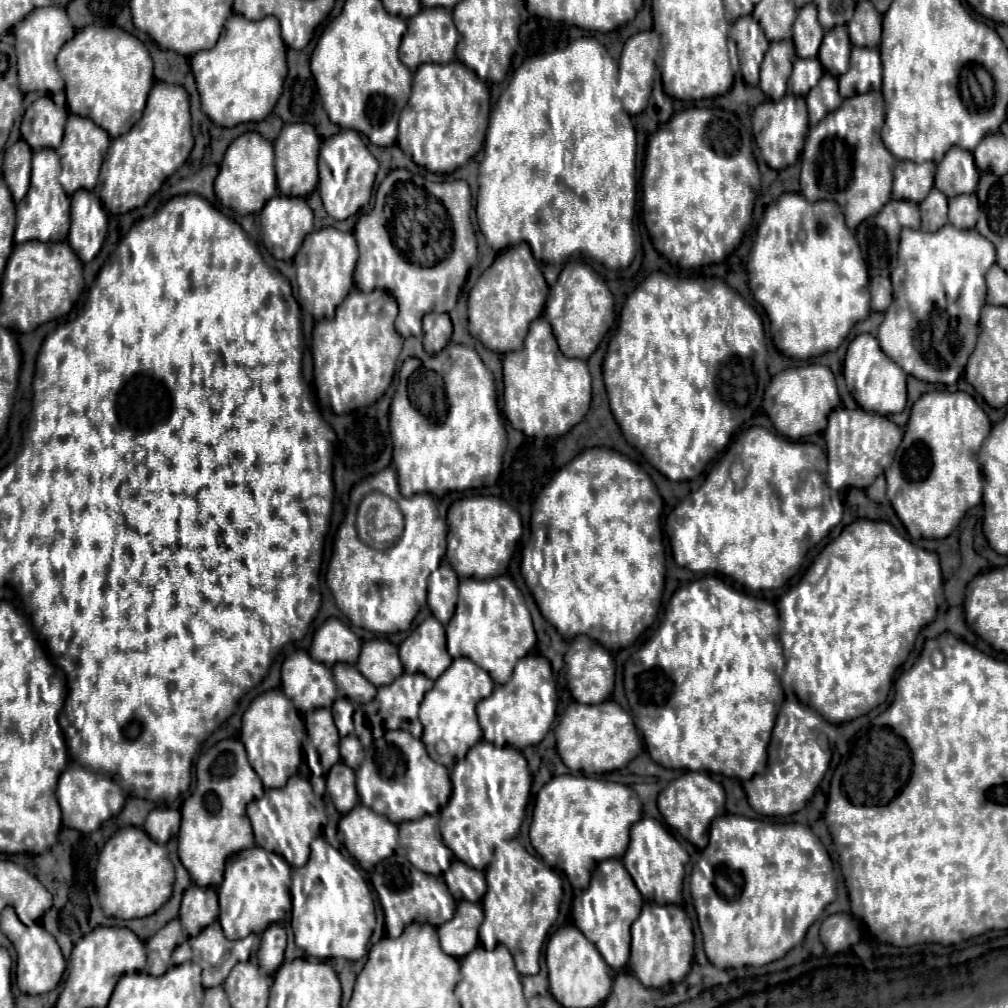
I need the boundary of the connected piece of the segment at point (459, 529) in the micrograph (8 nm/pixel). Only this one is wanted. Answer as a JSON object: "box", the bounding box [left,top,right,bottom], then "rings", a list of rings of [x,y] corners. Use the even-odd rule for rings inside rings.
{"box":[447,496,522,578],"rings":[[[474,496],[454,502],[447,518],[447,561],[458,576],[464,578],[492,578],[502,572],[514,554],[514,546],[522,536],[520,514],[502,498]]]}

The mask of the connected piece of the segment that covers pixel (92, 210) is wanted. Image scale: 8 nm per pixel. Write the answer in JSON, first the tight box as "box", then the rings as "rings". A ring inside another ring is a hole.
{"box":[69,190,108,262],"rings":[[[90,190],[72,194],[70,216],[69,244],[82,262],[90,262],[100,252],[108,232],[108,216],[98,194]]]}

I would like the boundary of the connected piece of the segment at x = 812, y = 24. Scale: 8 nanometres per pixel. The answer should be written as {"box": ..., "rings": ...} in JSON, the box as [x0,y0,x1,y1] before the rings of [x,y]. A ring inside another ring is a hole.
{"box":[792,4,824,58],"rings":[[[814,4],[802,6],[798,10],[796,22],[792,26],[792,32],[794,32],[796,54],[800,58],[816,58],[818,48],[820,48],[820,42],[822,42],[822,36],[824,36],[824,30],[818,24],[816,6]]]}

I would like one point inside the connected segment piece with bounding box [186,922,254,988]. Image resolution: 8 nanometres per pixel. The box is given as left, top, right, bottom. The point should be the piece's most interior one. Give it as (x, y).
(213, 952)

